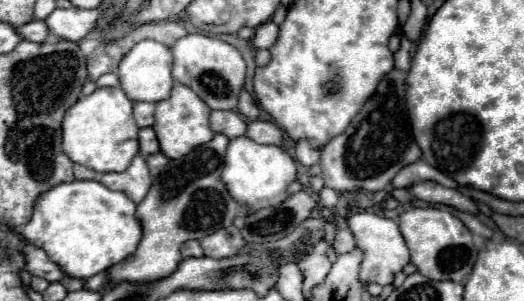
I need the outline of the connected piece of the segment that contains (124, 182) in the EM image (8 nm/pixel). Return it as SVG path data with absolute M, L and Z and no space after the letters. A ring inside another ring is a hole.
M140 154L132 160L132 164L124 172L108 172L108 174L102 174L98 180L110 190L128 194L136 204L146 196L152 184L152 176L148 172L146 160Z

